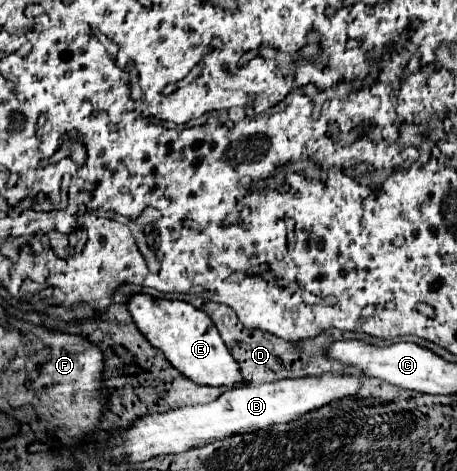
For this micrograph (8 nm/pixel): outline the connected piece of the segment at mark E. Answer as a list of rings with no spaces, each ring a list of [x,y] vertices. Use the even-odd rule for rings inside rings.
[[[144,294],[132,296],[128,302],[128,310],[138,330],[146,336],[146,340],[154,348],[162,350],[166,360],[192,382],[200,386],[224,386],[224,388],[244,386],[238,362],[228,352],[214,322],[204,310],[194,308],[192,304],[182,300],[158,300]]]

